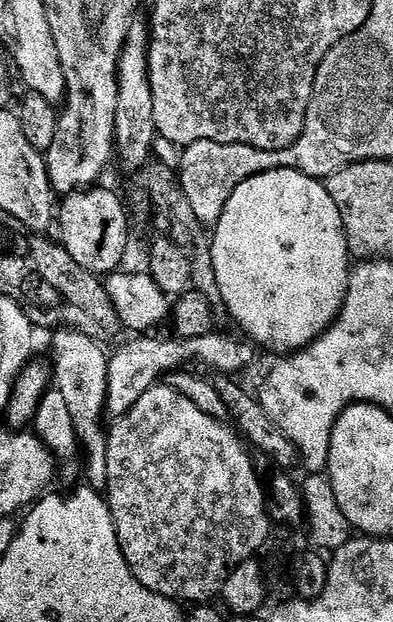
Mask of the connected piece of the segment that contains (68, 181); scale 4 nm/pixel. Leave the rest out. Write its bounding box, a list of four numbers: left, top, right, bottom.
[46,105,116,195]

